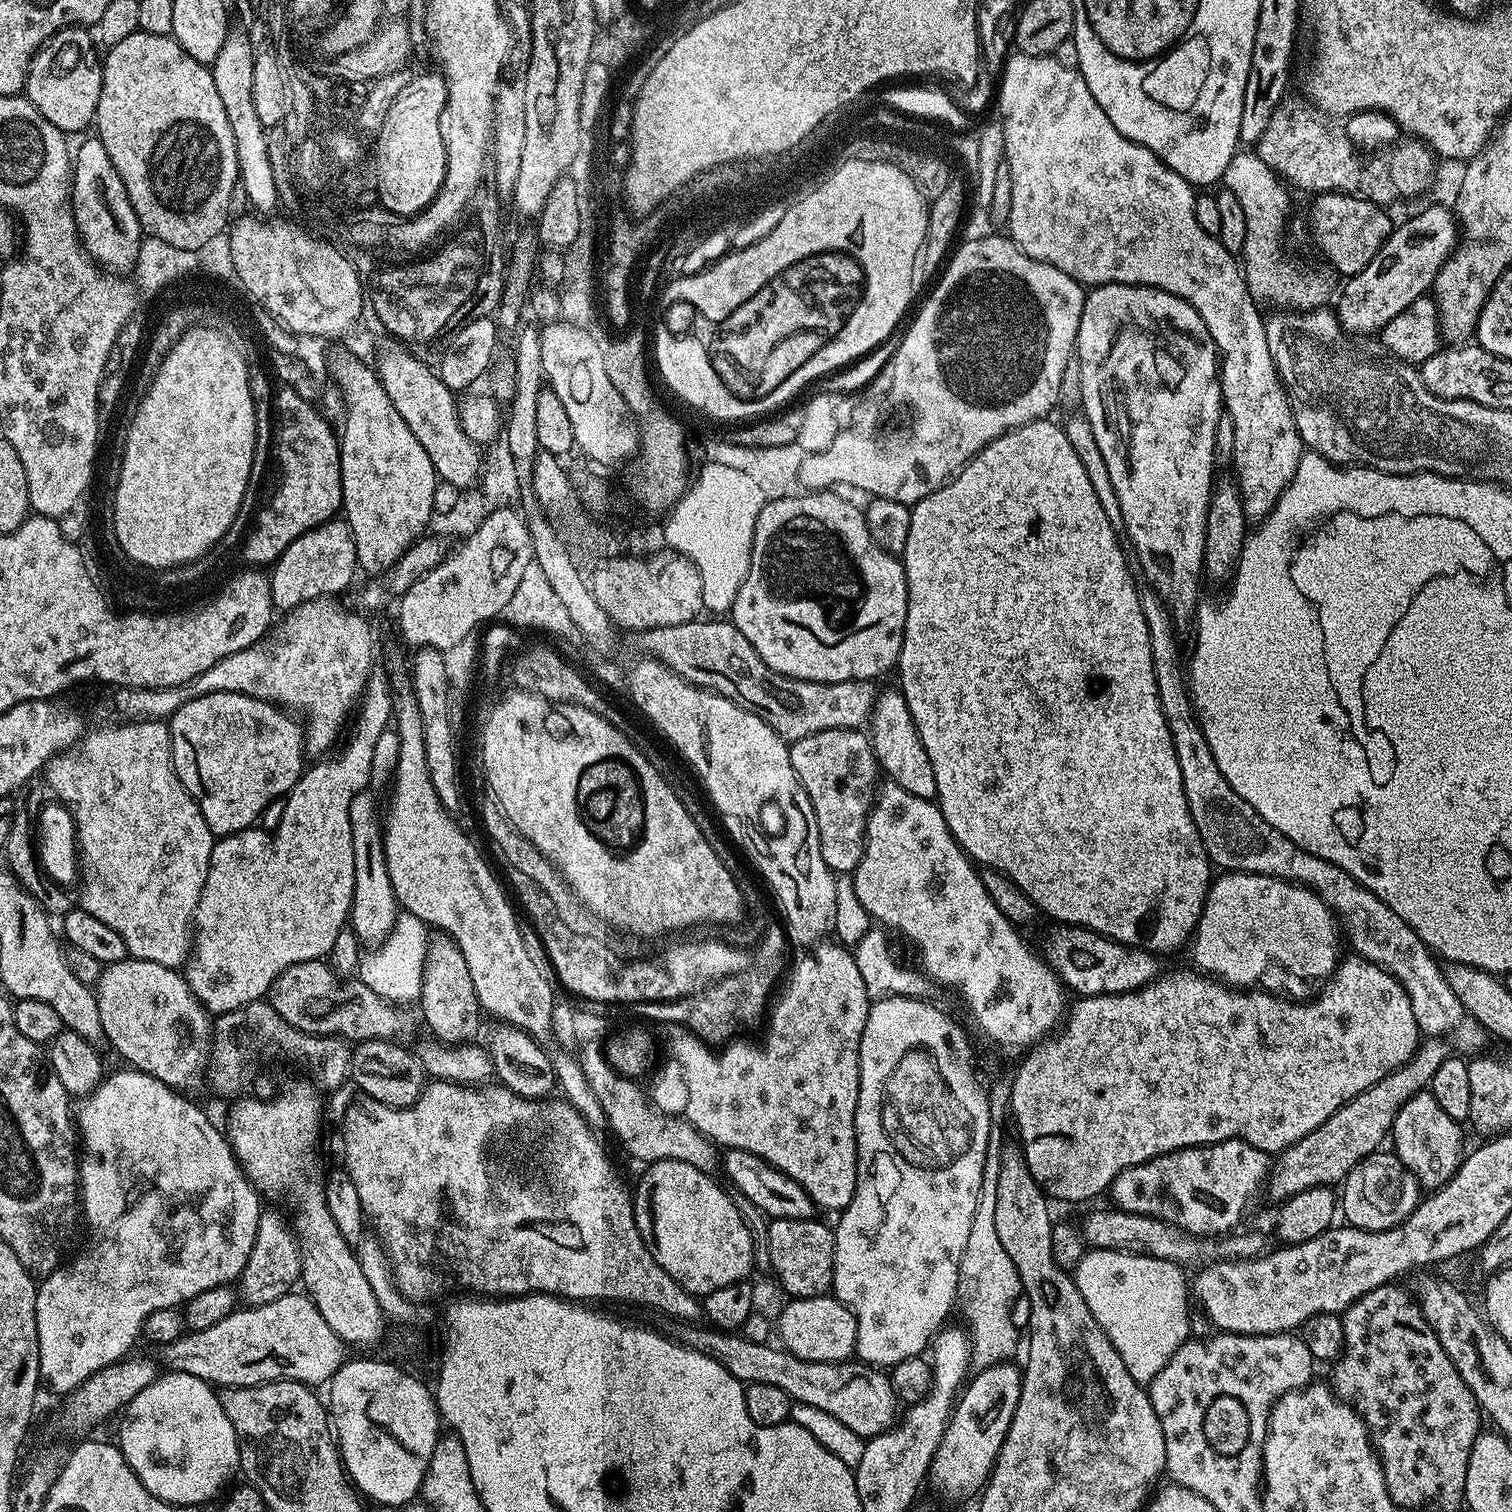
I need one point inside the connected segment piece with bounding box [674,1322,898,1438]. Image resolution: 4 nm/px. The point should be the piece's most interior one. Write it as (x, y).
(857, 1394)

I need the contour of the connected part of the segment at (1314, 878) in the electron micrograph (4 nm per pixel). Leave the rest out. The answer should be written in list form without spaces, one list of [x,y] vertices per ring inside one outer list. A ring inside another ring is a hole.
[[[1150,586],[1140,588],[1139,605],[1150,634],[1159,701],[1162,702],[1163,716],[1171,732],[1175,753],[1178,754],[1187,808],[1194,818],[1209,861],[1215,867],[1220,866],[1219,869],[1223,871],[1266,874],[1302,884],[1317,892],[1342,921],[1352,950],[1365,960],[1387,969],[1406,990],[1421,1035],[1428,1038],[1450,1037],[1451,1043],[1461,1048],[1461,1053],[1479,1053],[1476,1051],[1484,1044],[1485,1028],[1464,1011],[1462,1002],[1447,985],[1441,961],[1426,947],[1417,932],[1376,894],[1358,884],[1352,875],[1291,842],[1226,782],[1224,771],[1213,758],[1192,706],[1182,660],[1180,664],[1172,613]]]

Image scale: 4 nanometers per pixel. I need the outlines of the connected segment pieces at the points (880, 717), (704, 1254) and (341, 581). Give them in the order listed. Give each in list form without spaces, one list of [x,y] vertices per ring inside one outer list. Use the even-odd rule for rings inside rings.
[[[881,691],[877,695],[870,717],[871,728],[872,752],[876,755],[879,771],[898,786],[910,790],[910,794],[918,794],[918,798],[935,801],[934,766],[926,754],[926,746],[922,746],[922,738],[910,714],[910,706],[906,706],[906,698],[900,691]]]
[[[657,1160],[654,1164],[649,1164],[643,1169],[644,1177],[636,1184],[636,1192],[634,1188],[634,1199],[632,1202],[632,1212],[636,1215],[636,1225],[642,1234],[642,1238],[646,1242],[646,1246],[652,1251],[654,1262],[658,1262],[658,1266],[662,1266],[662,1270],[666,1270],[666,1274],[670,1274],[670,1278],[674,1278],[687,1292],[692,1293],[697,1298],[709,1296],[714,1290],[722,1290],[731,1284],[739,1284],[749,1279],[748,1275],[754,1272],[753,1264],[755,1262],[755,1244],[752,1241],[751,1230],[747,1228],[746,1222],[743,1221],[743,1214],[735,1205],[733,1197],[724,1193],[725,1185],[715,1179],[715,1175],[698,1170],[694,1166],[690,1166],[690,1162],[678,1162],[677,1160]]]
[[[343,519],[327,520],[302,534],[302,538],[290,542],[290,546],[286,546],[284,553],[271,565],[272,603],[277,609],[291,610],[320,596],[333,597],[355,578],[356,572],[358,565],[352,531]]]

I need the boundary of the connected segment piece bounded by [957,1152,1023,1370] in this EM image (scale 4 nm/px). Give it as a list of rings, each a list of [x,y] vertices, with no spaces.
[[[989,1153],[984,1164],[983,1182],[980,1187],[979,1204],[975,1208],[975,1220],[971,1223],[966,1250],[963,1251],[959,1268],[957,1293],[964,1312],[965,1325],[972,1341],[972,1363],[977,1369],[990,1368],[1007,1363],[1018,1350],[1020,1330],[1014,1326],[1012,1312],[1014,1302],[1023,1293],[1021,1279],[1010,1254],[1003,1249],[995,1229],[995,1203],[997,1202],[999,1153]]]

